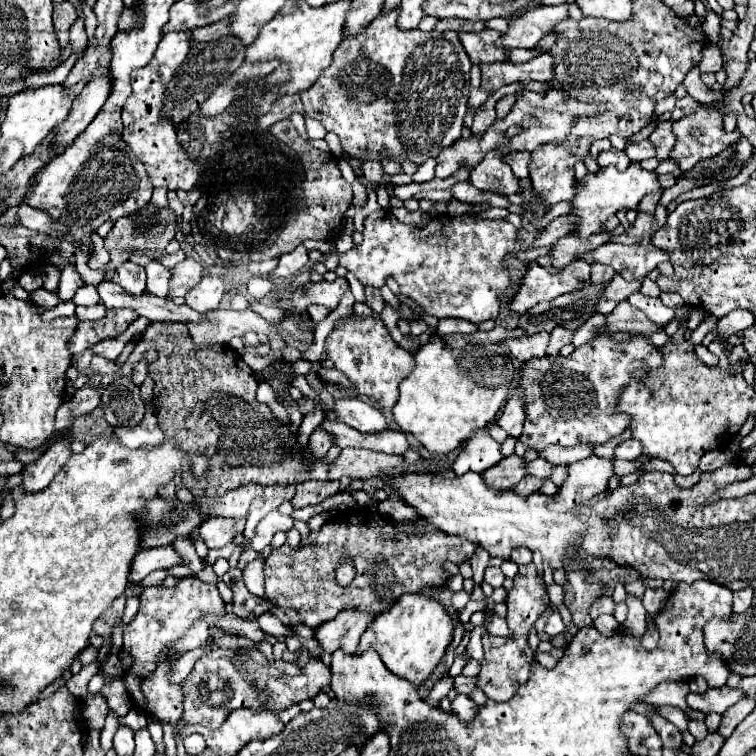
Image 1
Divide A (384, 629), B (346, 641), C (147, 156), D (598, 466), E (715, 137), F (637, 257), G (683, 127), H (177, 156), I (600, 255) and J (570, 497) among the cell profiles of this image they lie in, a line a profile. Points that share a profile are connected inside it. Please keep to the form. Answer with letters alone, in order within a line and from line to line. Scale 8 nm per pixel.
A
B
C H
D J
E G
F I

